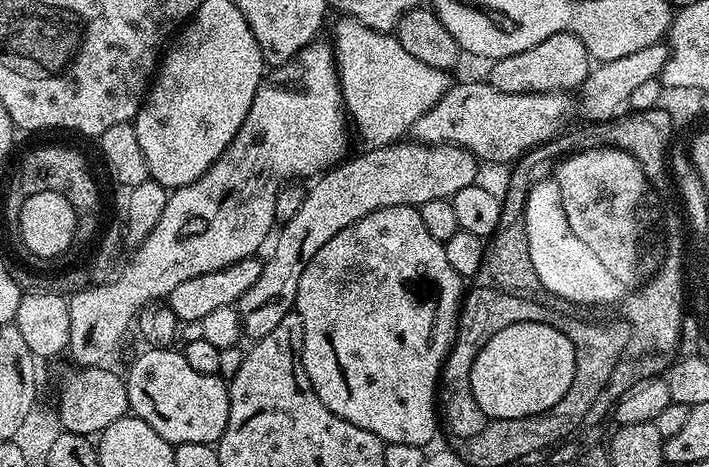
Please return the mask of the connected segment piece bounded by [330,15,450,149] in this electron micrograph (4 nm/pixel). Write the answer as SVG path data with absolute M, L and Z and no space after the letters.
M341 15L339 19L332 28L330 43L336 54L336 73L347 119L355 135L357 132L364 139L365 149L397 143L448 92L449 73L418 62L395 35L370 30L370 26L362 26L352 16Z

